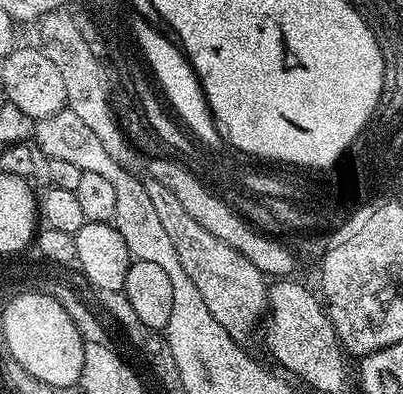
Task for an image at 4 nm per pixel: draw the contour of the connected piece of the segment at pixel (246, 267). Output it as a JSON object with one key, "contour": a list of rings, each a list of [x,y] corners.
{"contour":[[[149,179],[144,184],[159,215],[159,223],[163,223],[171,244],[175,246],[175,255],[179,255],[183,271],[187,271],[191,283],[199,287],[199,295],[203,295],[203,303],[207,303],[207,311],[211,311],[215,323],[219,323],[227,335],[231,335],[238,343],[244,343],[249,332],[262,324],[267,313],[270,286],[266,274],[261,273],[259,267],[251,263],[251,259],[239,255],[235,247],[223,243],[223,239],[215,239],[207,227],[199,227],[199,223],[195,223],[195,219],[183,211],[179,199],[175,199],[163,183]]]}

